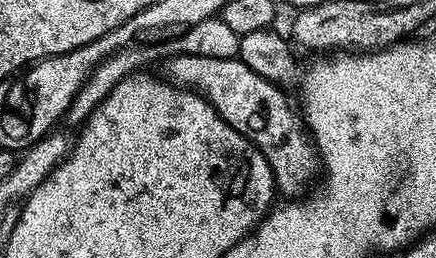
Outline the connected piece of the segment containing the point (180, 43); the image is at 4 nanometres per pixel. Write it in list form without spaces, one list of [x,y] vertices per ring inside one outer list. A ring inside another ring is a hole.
[[[215,16],[208,20],[202,20],[198,24],[194,24],[180,35],[171,39],[167,39],[163,43],[134,43],[134,45],[127,47],[124,50],[118,50],[112,56],[108,57],[95,66],[93,72],[89,76],[89,80],[82,86],[81,92],[75,96],[73,104],[66,110],[65,123],[72,126],[81,125],[89,118],[95,107],[99,105],[106,98],[108,92],[116,86],[120,80],[139,71],[141,68],[152,63],[155,59],[161,61],[167,57],[175,54],[184,55],[200,55],[209,56],[213,59],[230,59],[239,55],[239,44],[241,42],[241,35],[233,32],[228,24],[224,24],[221,17]]]

